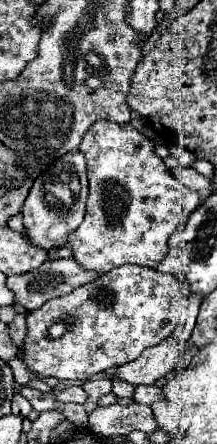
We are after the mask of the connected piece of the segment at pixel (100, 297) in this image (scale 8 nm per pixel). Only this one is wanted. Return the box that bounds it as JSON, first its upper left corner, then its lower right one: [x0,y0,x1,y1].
[20,266,186,380]

